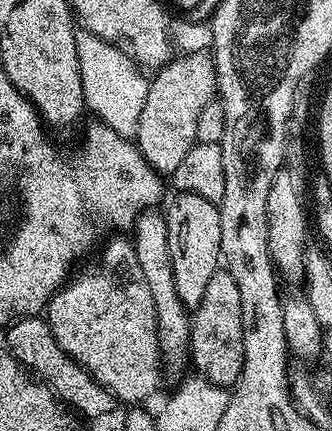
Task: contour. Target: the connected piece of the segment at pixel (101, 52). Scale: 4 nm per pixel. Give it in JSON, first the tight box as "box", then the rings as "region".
{"box":[75,30,141,136],"region":[[[86,30],[75,37],[77,58],[81,70],[83,102],[88,113],[92,112],[98,123],[117,130],[117,134],[127,136],[134,133],[139,122],[139,105],[141,103],[141,69],[130,55],[118,43],[102,40]]]}

